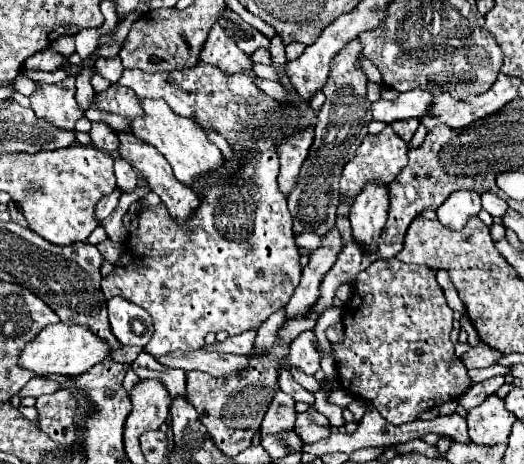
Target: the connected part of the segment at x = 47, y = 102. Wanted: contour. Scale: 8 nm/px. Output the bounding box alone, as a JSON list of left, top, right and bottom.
[29,76,83,130]

